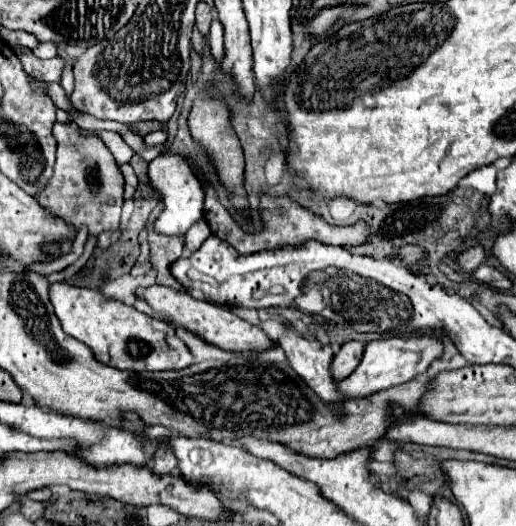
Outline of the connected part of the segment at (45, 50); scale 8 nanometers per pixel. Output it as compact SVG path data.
M47 41L47 43L41 43L37 49L35 49L35 55L39 55L39 59L49 59L57 55L57 45Z

